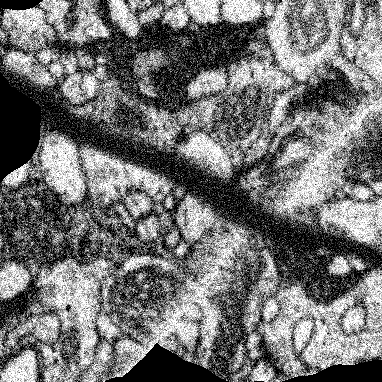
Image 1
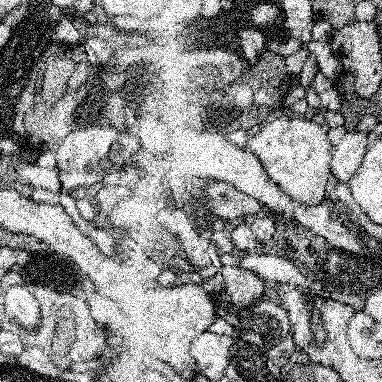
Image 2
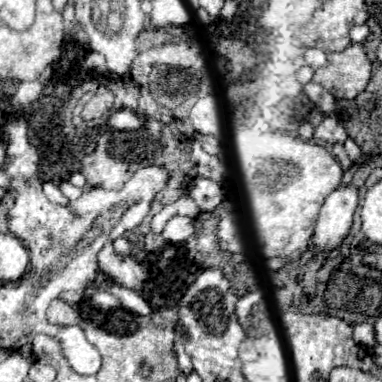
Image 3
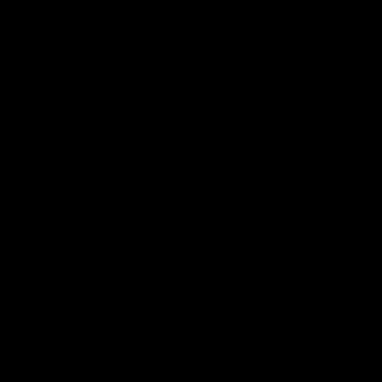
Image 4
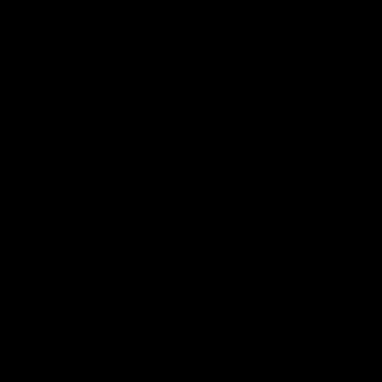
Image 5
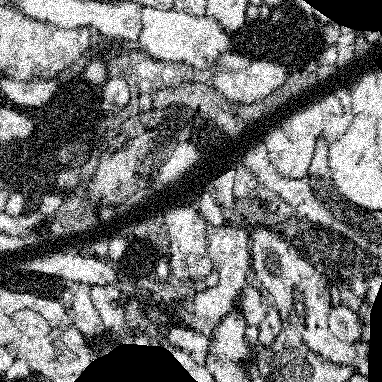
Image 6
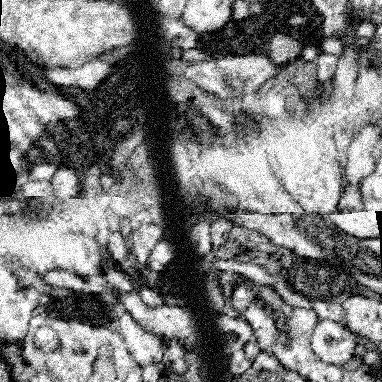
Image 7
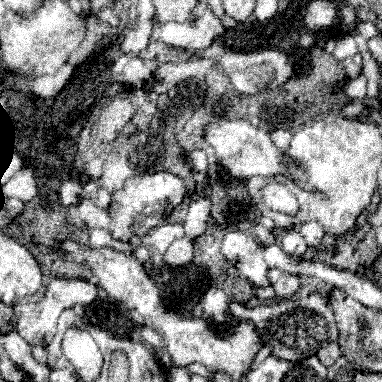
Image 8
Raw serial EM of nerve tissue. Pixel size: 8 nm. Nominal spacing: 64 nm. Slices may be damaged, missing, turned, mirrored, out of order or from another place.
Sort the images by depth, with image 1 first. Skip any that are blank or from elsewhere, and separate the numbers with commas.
1, 3, 8, 2, 7, 6

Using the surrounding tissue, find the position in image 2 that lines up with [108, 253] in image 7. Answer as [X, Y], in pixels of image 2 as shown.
[75, 213]

